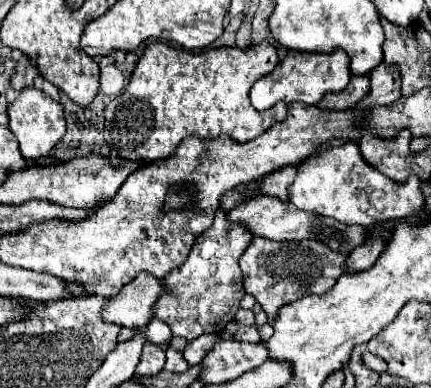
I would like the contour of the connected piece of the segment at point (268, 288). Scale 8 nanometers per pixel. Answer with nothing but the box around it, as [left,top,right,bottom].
[239,236,345,316]

